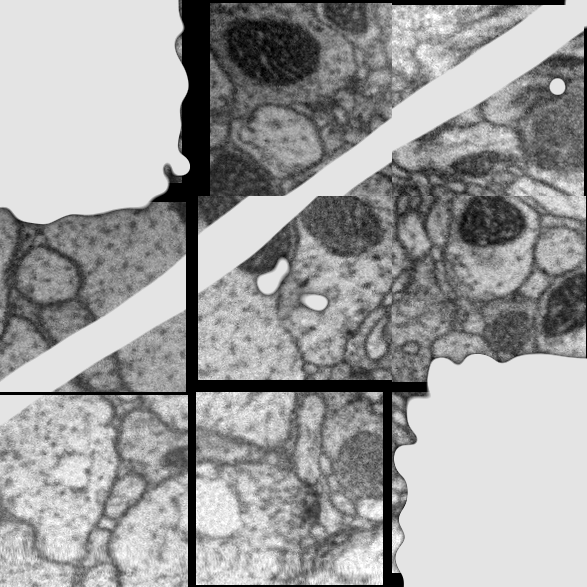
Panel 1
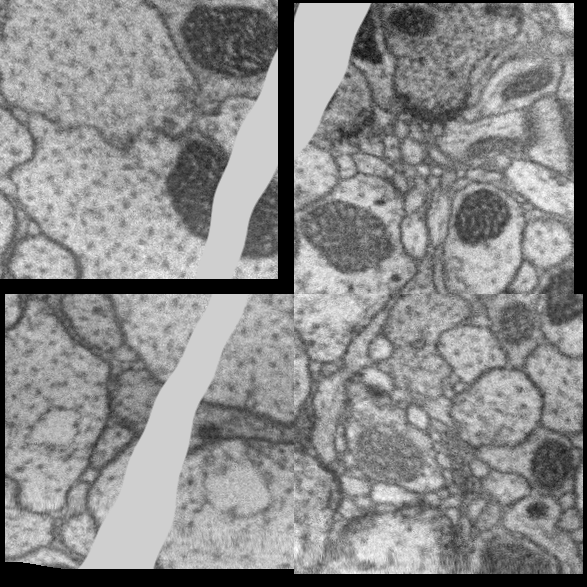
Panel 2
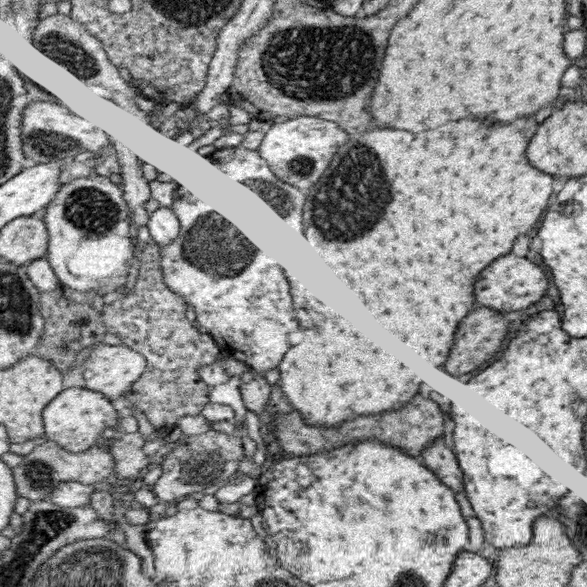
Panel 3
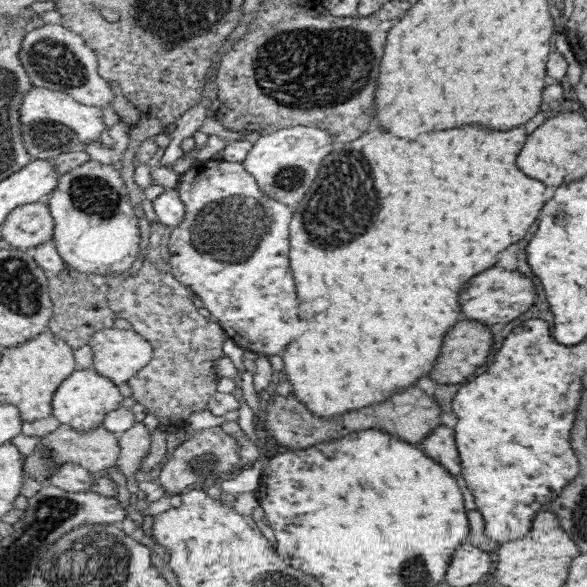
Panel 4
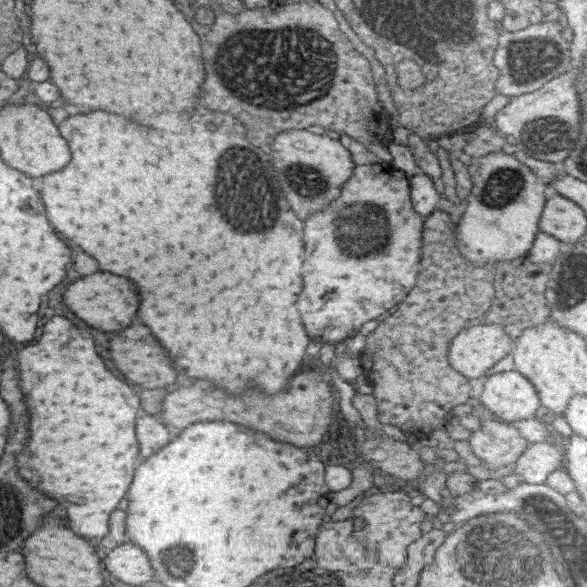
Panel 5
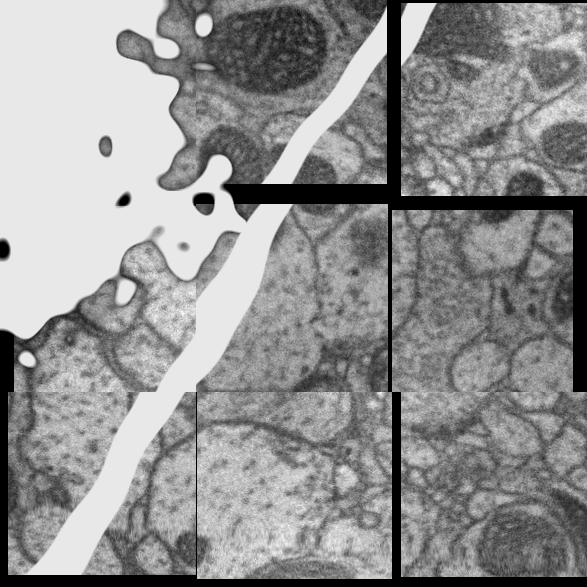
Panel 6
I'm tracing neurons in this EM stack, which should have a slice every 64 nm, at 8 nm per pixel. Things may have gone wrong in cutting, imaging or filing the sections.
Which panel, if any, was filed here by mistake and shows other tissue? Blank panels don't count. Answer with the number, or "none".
none

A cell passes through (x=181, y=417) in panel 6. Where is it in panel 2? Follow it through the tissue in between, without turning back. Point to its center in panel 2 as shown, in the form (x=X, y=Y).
(x=109, y=443)

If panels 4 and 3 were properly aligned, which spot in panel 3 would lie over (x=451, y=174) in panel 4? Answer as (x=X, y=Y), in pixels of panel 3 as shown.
(x=459, y=163)

